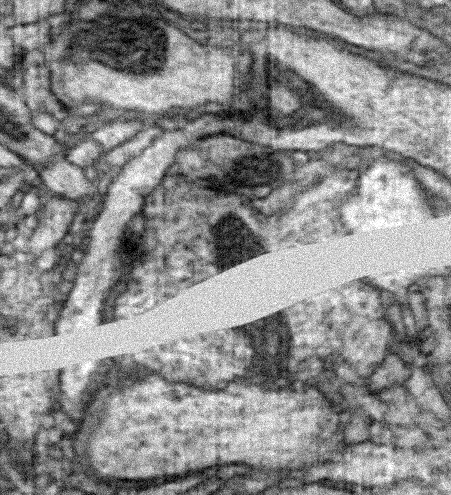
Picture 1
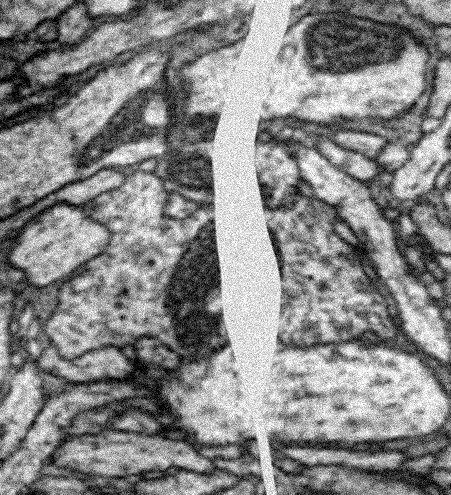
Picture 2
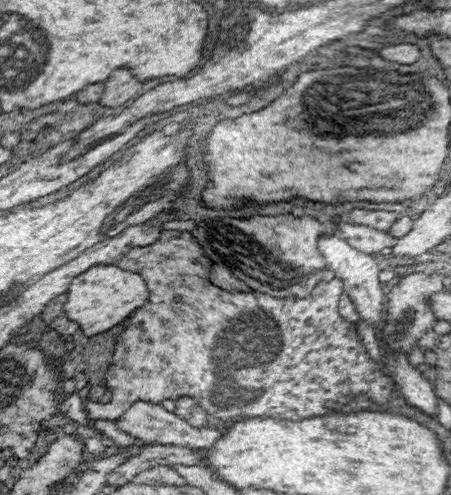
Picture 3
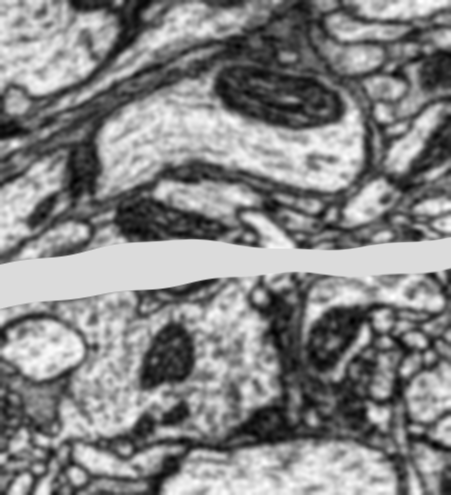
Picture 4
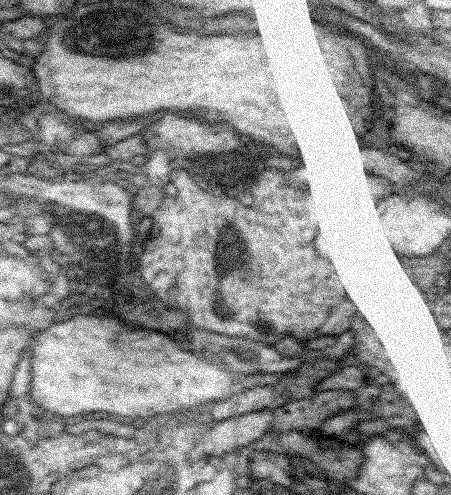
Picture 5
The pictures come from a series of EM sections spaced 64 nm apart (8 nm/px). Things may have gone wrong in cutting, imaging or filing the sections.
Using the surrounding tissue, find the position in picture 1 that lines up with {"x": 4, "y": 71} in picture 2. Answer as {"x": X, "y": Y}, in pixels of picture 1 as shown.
{"x": 430, "y": 39}

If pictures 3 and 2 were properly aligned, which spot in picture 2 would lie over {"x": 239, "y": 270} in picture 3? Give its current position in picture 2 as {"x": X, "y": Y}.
{"x": 198, "y": 192}

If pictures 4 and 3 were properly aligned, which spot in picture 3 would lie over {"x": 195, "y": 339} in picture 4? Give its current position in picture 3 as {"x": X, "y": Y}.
{"x": 285, "y": 335}

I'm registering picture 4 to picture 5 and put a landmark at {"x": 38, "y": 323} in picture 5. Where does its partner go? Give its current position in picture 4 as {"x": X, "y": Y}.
{"x": 402, "y": 449}

